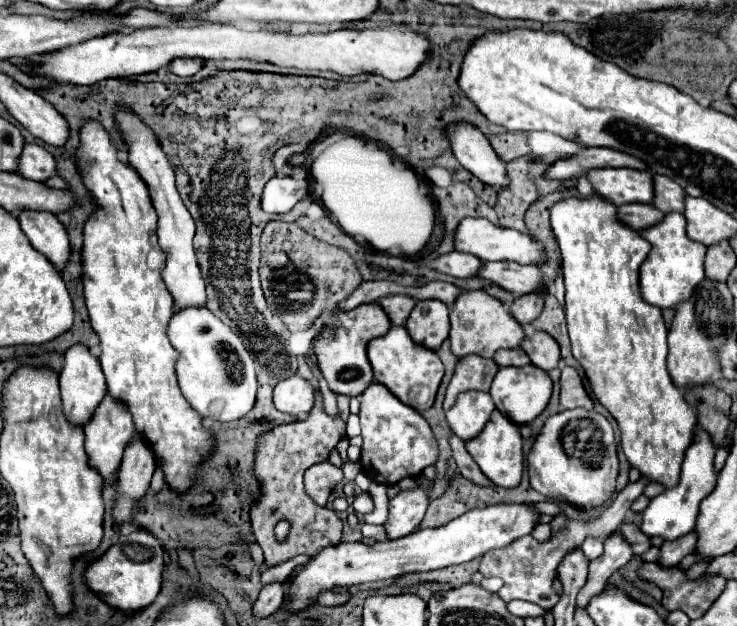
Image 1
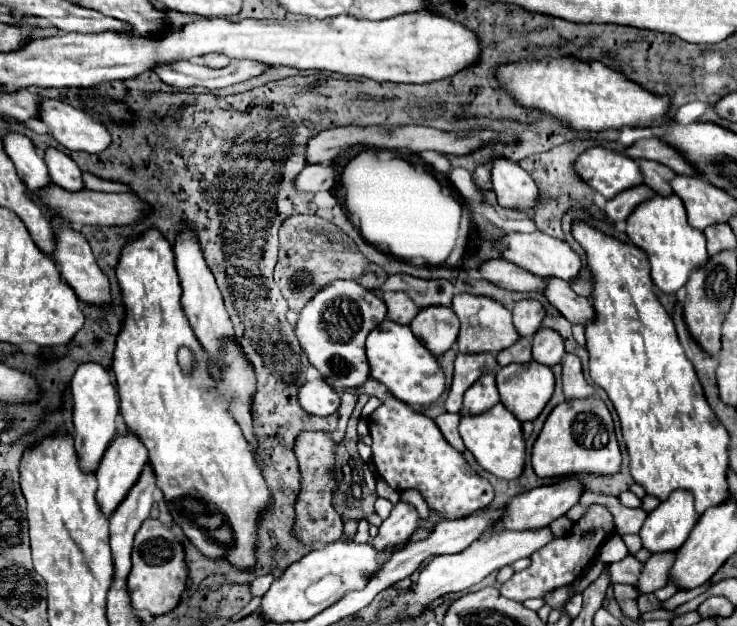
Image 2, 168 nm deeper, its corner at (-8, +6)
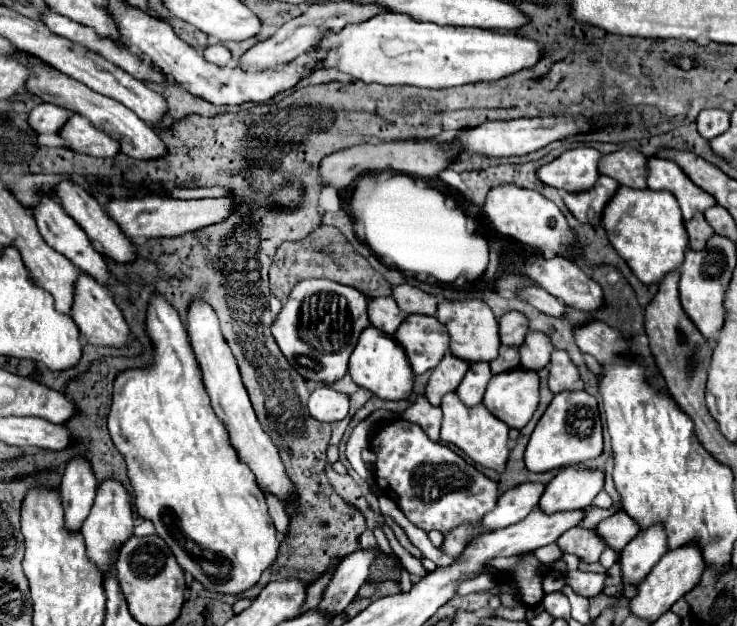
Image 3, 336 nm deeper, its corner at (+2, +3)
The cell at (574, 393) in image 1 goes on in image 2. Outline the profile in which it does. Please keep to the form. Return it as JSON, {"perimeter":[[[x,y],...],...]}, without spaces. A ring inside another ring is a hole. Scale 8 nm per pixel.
{"perimeter":[[[566,354],[562,362],[562,384],[566,398],[588,398],[594,396],[594,388],[586,382],[576,354]]]}

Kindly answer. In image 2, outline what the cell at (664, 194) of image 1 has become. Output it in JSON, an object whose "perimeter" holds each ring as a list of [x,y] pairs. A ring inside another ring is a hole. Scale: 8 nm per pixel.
{"perimeter":[[[636,160],[636,164],[640,166],[640,170],[644,172],[644,184],[650,186],[652,190],[656,190],[656,194],[660,196],[670,196],[672,190],[668,186],[668,182],[676,176],[668,166],[660,164],[660,162],[652,162],[652,160]]]}

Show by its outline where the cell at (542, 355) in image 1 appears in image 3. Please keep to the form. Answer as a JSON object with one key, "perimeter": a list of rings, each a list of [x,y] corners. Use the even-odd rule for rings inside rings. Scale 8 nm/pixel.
{"perimeter":[[[530,331],[526,341],[520,345],[520,363],[524,369],[534,369],[540,371],[548,365],[550,355],[552,355],[552,341],[548,335]]]}

